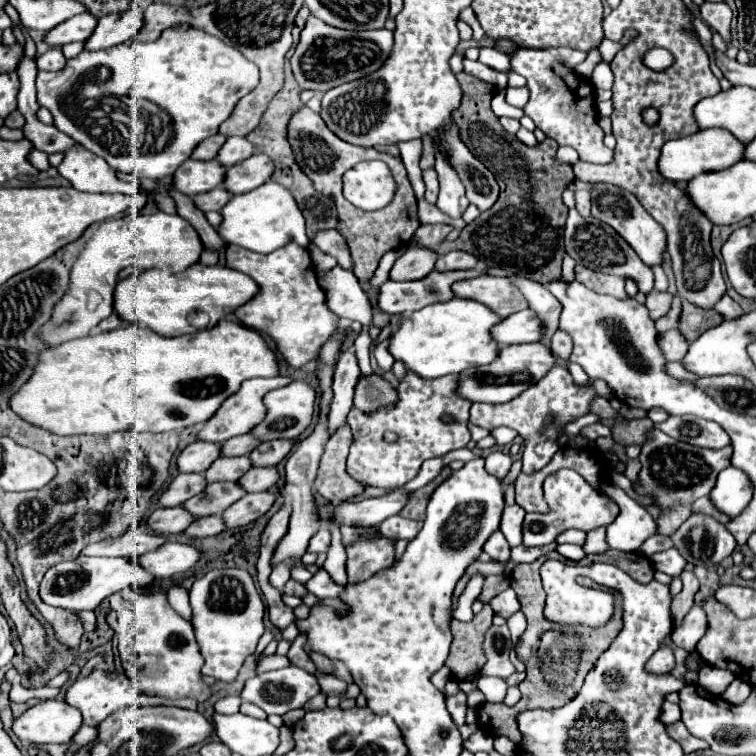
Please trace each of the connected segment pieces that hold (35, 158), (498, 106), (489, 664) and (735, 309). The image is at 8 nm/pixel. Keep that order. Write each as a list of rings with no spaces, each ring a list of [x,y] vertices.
[[[34,147],[30,149],[30,155],[28,155],[28,157],[30,157],[30,159],[28,159],[30,165],[36,167],[36,169],[40,169],[40,171],[44,171],[44,169],[50,167],[50,165],[48,165],[48,155],[44,155],[42,151],[38,151],[38,149],[34,149]]]
[[[503,89],[495,93],[491,101],[491,108],[498,118],[509,117],[519,120],[524,115],[524,112],[522,109],[511,106],[506,102],[505,92],[506,89]]]
[[[492,625],[486,631],[484,637],[484,653],[486,653],[486,665],[482,667],[480,675],[490,675],[490,677],[510,677],[512,673],[516,673],[514,665],[510,663],[508,655],[512,649],[512,641],[510,641],[510,631],[506,625],[496,627]]]
[[[722,295],[722,299],[714,305],[714,309],[720,311],[720,313],[724,315],[724,319],[734,319],[734,315],[744,313],[744,311],[740,309],[740,305],[738,305],[730,295]]]

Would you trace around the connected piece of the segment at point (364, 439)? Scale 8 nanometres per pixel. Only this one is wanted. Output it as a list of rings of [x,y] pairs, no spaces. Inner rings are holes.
[[[406,371],[404,379],[398,383],[398,401],[394,405],[380,407],[374,413],[362,413],[360,409],[352,407],[352,411],[348,413],[348,425],[352,429],[352,445],[350,445],[350,455],[346,461],[348,475],[364,487],[382,487],[382,489],[402,487],[404,483],[408,483],[410,479],[414,479],[418,475],[422,461],[432,459],[432,457],[442,457],[452,449],[466,447],[470,441],[470,431],[466,427],[466,421],[468,421],[468,411],[470,411],[472,403],[456,393],[458,379],[460,379],[460,375],[448,375],[448,377],[440,377],[440,379],[424,379],[412,371]],[[444,413],[458,415],[458,421],[456,423],[442,423],[440,417]],[[386,431],[398,433],[398,441],[386,443],[382,439]]]

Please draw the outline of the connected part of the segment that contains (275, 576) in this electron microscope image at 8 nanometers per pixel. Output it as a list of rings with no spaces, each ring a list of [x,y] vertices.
[[[286,563],[286,567],[282,569],[282,567],[274,567],[272,569],[272,573],[270,573],[270,577],[268,577],[268,581],[270,581],[270,585],[272,587],[276,587],[276,589],[282,589],[284,587],[284,583],[288,581],[290,577],[288,577],[288,563]]]

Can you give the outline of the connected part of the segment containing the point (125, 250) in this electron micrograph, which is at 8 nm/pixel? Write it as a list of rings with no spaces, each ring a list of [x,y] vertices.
[[[158,211],[154,215],[140,213],[104,221],[76,259],[72,267],[72,289],[68,295],[64,295],[60,305],[56,305],[56,311],[52,313],[48,325],[42,327],[42,339],[50,347],[56,347],[64,341],[88,335],[102,319],[106,319],[114,311],[112,295],[120,269],[132,265],[140,269],[158,267],[178,273],[198,263],[202,249],[204,245],[196,229],[192,231],[190,223],[180,215],[166,215]]]

